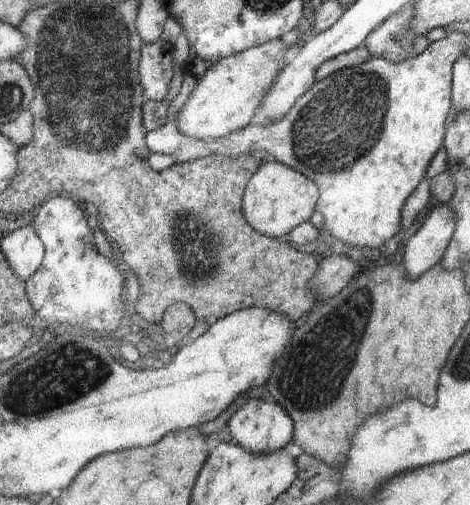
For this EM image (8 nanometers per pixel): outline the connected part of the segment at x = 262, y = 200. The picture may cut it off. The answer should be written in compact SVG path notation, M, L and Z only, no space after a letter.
M280 161L264 163L246 187L243 211L258 232L275 239L286 239L299 224L311 220L320 196L318 185L305 174Z

